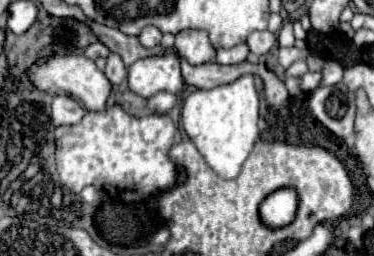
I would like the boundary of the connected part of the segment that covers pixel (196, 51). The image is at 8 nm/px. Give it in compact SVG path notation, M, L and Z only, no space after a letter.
M183 30L179 32L175 42L175 48L183 58L189 60L189 64L205 64L215 60L215 48L203 30Z

